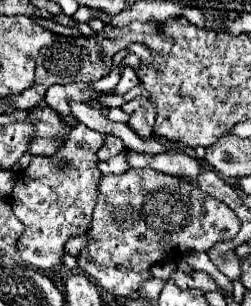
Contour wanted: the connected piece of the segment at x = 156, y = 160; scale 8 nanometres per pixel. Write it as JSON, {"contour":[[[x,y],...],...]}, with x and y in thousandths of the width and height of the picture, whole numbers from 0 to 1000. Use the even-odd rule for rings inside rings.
{"contour":[[[506,490],[506,536],[530,549],[610,549],[657,569],[737,569],[737,575],[785,575],[817,556],[809,529],[729,503],[729,497],[641,497],[641,503],[554,503],[530,490]]]}

